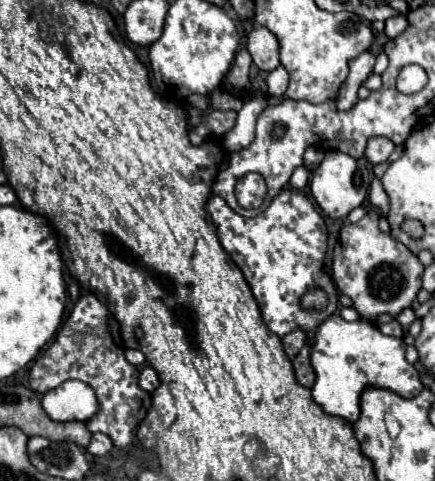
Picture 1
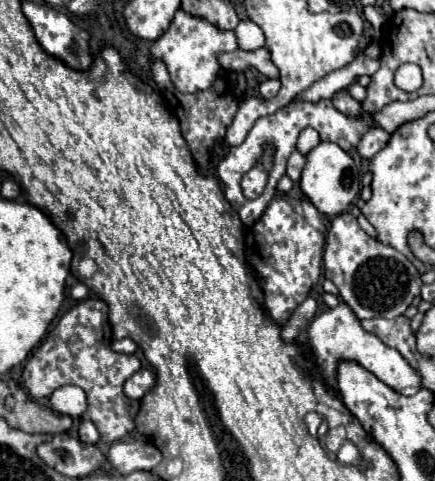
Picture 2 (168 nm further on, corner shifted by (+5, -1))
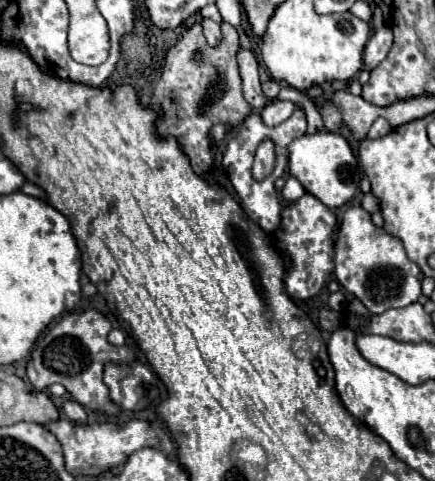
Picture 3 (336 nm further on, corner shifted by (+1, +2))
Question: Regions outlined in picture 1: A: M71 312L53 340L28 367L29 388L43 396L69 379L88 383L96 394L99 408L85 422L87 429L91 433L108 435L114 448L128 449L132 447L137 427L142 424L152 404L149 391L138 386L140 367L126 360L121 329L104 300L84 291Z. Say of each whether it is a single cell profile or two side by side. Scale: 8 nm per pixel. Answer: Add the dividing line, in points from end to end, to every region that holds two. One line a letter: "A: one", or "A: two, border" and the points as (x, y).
A: one

